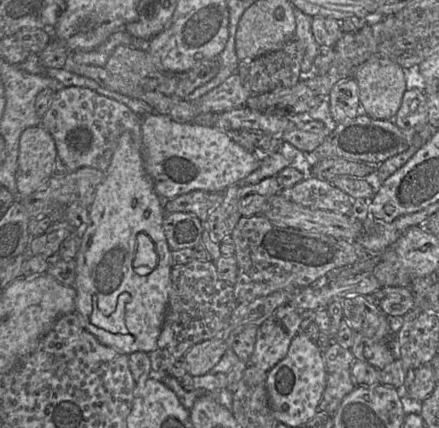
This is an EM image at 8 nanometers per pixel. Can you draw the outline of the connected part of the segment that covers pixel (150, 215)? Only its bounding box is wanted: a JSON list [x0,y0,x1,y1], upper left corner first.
[72,132,172,355]

